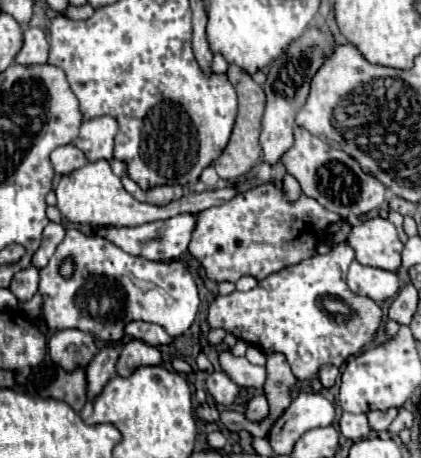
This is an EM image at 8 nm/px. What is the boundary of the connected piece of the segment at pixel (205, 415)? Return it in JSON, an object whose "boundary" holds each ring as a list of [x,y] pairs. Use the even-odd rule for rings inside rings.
{"boundary":[[[204,403],[203,405],[199,405],[195,409],[195,413],[200,420],[207,423],[217,422],[219,418],[219,412],[216,409],[216,407],[211,406],[207,403]],[[200,406],[203,406],[203,407],[200,407]]]}

